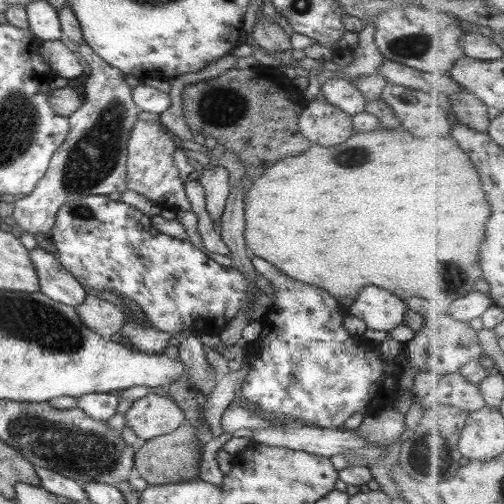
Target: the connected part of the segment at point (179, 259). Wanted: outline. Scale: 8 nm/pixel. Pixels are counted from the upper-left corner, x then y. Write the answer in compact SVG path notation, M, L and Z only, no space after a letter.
M107 195L83 196L63 202L55 212L55 220L49 237L55 245L55 258L83 288L105 290L109 294L121 294L135 302L153 328L171 336L179 330L192 331L196 335L217 337L226 324L246 303L247 278L233 264L226 268L209 258L209 254L183 241L160 233L149 222L150 217L138 209L110 200Z

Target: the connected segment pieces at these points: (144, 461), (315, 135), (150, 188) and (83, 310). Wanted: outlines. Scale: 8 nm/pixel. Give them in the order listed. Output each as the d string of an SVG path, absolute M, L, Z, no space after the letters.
M179 426L170 434L140 442L134 452L133 466L139 476L148 486L169 484L175 482L189 482L198 478L198 467L201 460L201 447L198 446L196 429L189 426Z
M310 101L298 116L299 132L312 144L330 147L355 134L352 116L327 102Z
M137 119L130 130L129 139L127 139L126 154L126 176L125 186L127 190L133 190L141 196L156 202L166 215L181 210L187 212L191 210L189 201L183 188L183 182L174 166L173 150L179 145L176 138L168 133L159 122L143 121Z
M86 295L83 302L73 309L77 311L79 320L105 341L117 337L127 316L126 311L95 295Z

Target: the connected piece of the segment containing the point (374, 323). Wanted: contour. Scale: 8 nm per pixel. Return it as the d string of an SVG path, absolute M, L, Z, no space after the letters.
M365 286L349 305L349 314L361 318L367 330L402 335L405 308L405 301L389 291L376 286Z

